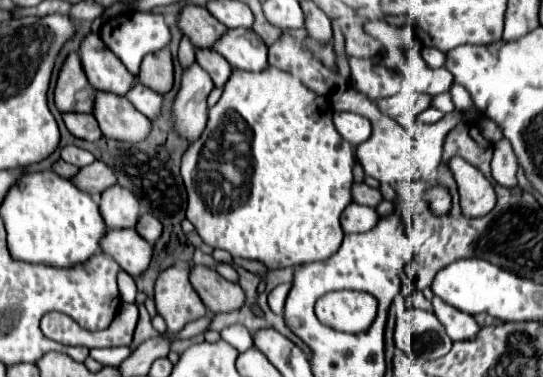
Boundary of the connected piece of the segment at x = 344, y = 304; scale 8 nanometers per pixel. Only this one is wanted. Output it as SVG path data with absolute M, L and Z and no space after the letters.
M342 290L316 302L316 316L340 332L364 332L376 316L376 298L367 292Z

